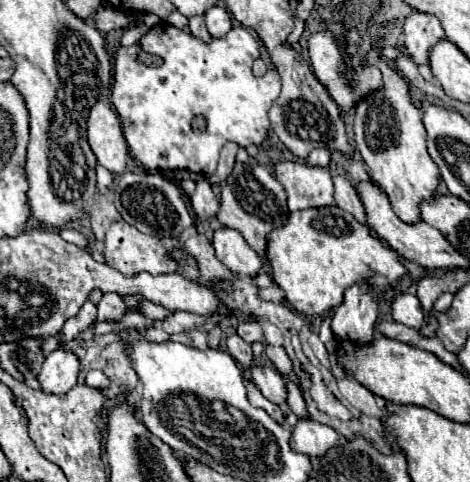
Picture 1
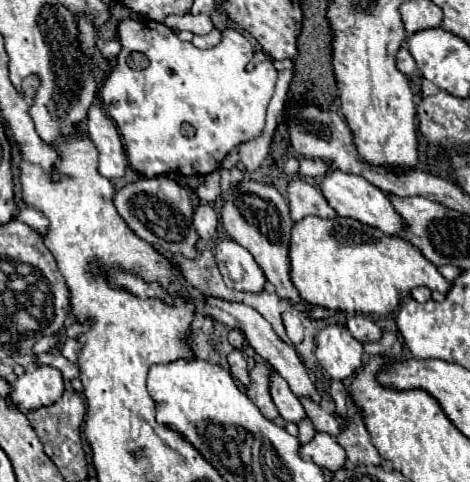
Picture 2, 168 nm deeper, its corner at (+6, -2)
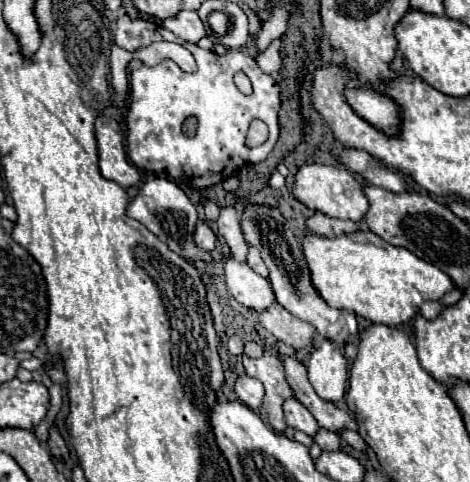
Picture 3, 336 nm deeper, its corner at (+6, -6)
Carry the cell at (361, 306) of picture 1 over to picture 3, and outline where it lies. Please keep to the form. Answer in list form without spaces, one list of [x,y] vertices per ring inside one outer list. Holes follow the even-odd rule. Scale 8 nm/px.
[[[324,341],[318,349],[310,353],[306,369],[314,391],[324,401],[338,403],[344,399],[348,365],[344,353],[332,341]]]

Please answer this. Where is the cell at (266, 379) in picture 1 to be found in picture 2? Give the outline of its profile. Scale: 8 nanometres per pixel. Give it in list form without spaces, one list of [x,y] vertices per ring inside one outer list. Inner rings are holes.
[[[278,373],[270,375],[270,397],[286,421],[298,423],[302,417],[306,417],[298,397],[290,391],[288,383]]]

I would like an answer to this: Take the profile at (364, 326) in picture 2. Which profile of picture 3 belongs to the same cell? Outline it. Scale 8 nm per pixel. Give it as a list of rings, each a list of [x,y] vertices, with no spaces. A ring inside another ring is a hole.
[[[266,205],[246,207],[246,211],[242,215],[242,233],[244,233],[246,243],[260,249],[262,259],[270,269],[270,285],[274,289],[276,301],[288,313],[292,313],[300,321],[314,325],[320,335],[324,335],[326,339],[332,339],[338,345],[344,345],[346,341],[358,337],[360,325],[358,325],[356,317],[344,309],[330,307],[320,297],[320,293],[314,289],[312,279],[310,279],[310,269],[308,269],[308,263],[302,255],[302,249],[300,249],[294,233],[288,229],[286,219],[280,215],[280,211],[276,207],[266,207]]]

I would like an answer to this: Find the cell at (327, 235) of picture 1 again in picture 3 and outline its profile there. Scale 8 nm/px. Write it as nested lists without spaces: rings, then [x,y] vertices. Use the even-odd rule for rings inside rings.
[[[356,231],[334,239],[320,235],[306,235],[304,257],[310,267],[314,287],[330,307],[346,309],[372,323],[390,327],[412,321],[420,313],[424,301],[440,301],[454,289],[454,281],[434,267],[418,259],[404,247],[394,247],[378,239],[372,231]]]

